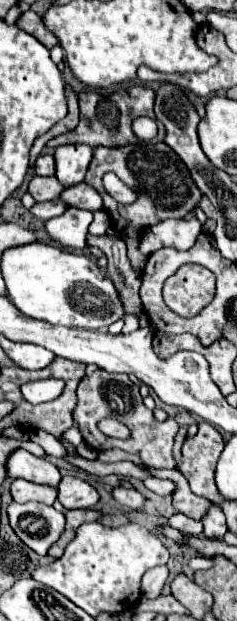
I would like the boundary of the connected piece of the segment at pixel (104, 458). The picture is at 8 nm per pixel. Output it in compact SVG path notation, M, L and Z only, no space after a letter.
M108 449L104 453L98 453L98 461L102 461L102 463L116 463L116 461L122 461L122 459L128 459L128 461L134 461L134 463L142 465L138 457L122 451L122 449Z

